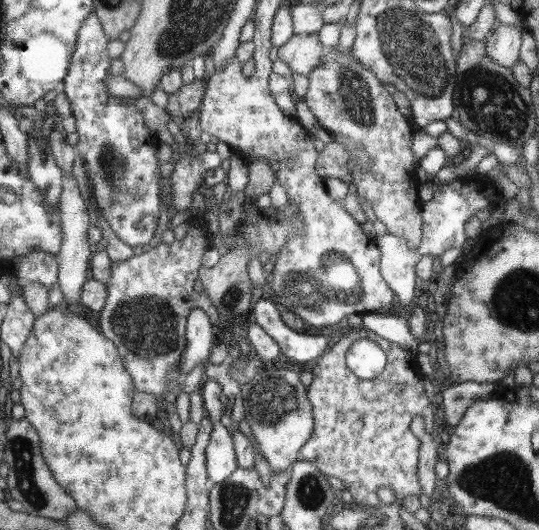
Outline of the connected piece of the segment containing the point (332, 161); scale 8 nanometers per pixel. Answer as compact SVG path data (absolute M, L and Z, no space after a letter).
M332 141L322 150L321 158L317 162L318 174L323 178L340 178L346 183L352 181L348 162L351 156L345 146L338 141Z

